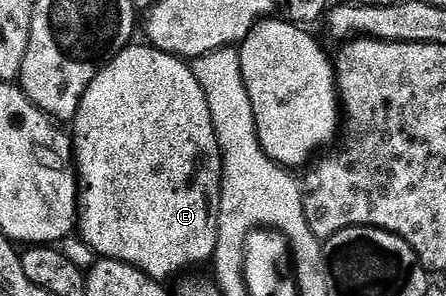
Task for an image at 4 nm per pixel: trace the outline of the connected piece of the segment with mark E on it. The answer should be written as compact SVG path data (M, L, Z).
M150 44L128 45L116 58L110 59L98 76L89 84L81 104L69 126L71 149L77 175L77 234L99 258L112 258L129 264L156 280L168 280L174 274L190 266L210 263L215 256L219 235L219 193L223 187L223 157L219 151L217 132L213 128L213 116L209 116L209 104L201 84L197 84L192 67L184 59L156 50Z

